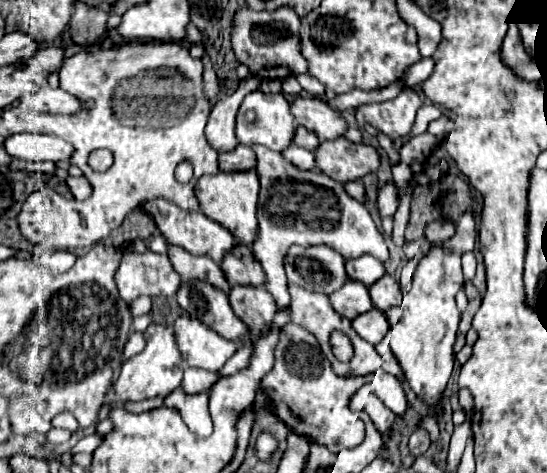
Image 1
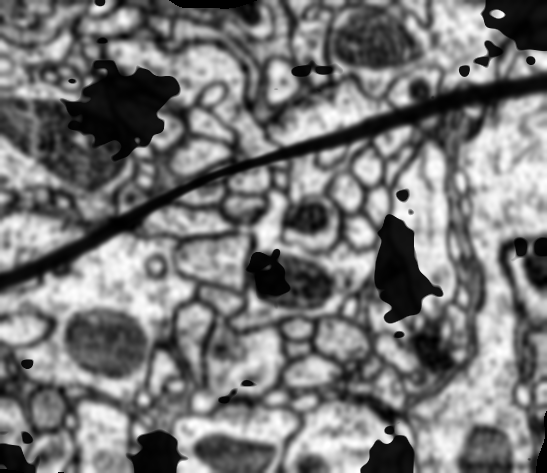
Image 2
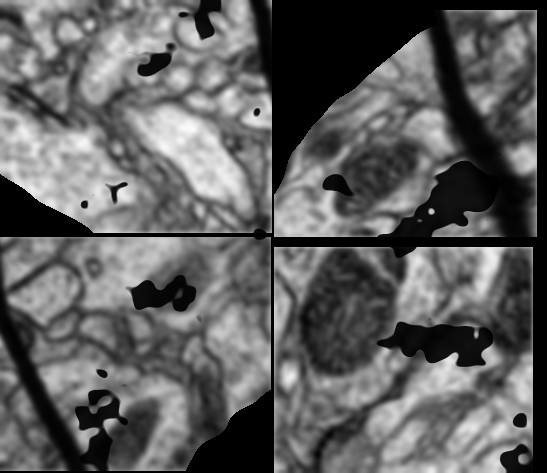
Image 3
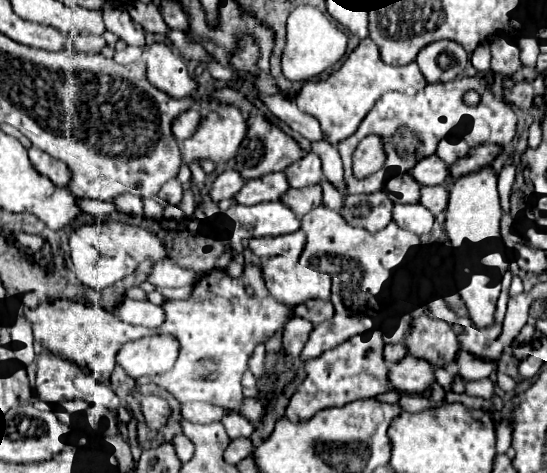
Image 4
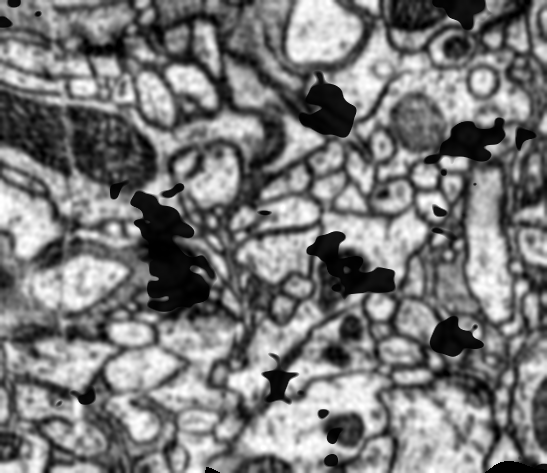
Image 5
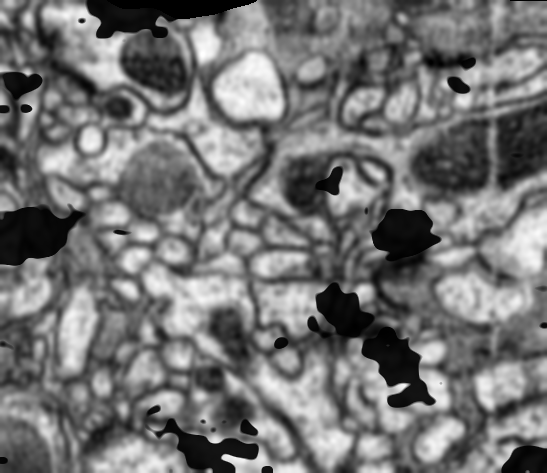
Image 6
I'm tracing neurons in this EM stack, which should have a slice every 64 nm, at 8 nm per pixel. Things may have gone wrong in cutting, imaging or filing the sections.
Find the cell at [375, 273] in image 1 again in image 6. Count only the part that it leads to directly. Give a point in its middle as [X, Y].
[131, 260]

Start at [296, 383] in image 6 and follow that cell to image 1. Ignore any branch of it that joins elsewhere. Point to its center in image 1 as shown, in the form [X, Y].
[299, 205]

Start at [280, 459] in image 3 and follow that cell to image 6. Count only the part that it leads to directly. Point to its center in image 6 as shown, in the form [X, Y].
[313, 227]

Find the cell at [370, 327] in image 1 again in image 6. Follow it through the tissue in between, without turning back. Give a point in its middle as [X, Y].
[109, 215]

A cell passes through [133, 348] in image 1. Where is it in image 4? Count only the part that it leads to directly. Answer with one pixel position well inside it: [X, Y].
[188, 122]

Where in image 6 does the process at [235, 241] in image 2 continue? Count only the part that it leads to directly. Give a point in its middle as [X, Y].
[300, 306]

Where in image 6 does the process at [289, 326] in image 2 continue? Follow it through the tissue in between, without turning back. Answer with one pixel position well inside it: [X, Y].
[177, 355]

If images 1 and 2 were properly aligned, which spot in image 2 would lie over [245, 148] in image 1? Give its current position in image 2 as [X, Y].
[222, 315]

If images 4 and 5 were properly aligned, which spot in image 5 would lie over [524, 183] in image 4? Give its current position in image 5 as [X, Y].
[534, 167]

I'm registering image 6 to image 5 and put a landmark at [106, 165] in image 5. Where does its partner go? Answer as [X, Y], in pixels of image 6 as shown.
[457, 179]

